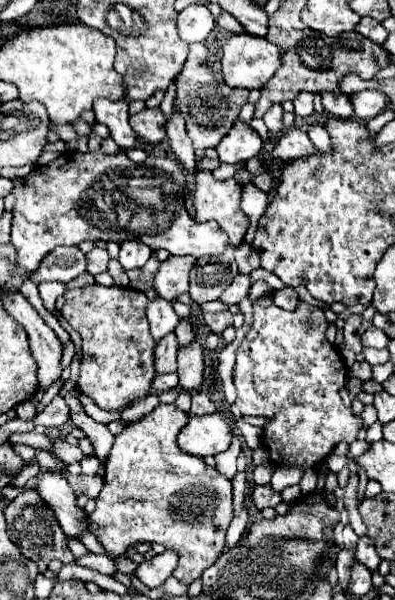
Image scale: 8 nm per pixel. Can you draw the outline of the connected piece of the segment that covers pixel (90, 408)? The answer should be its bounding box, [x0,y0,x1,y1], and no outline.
[79,395,119,425]

